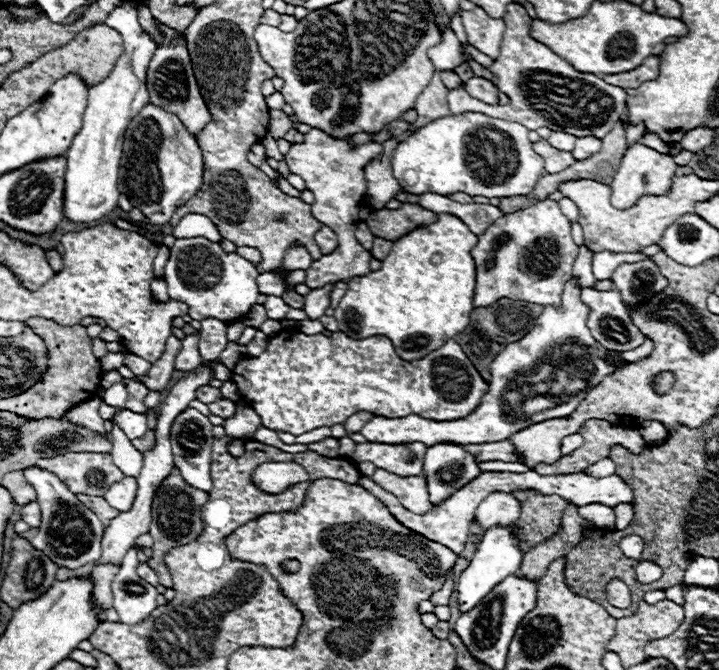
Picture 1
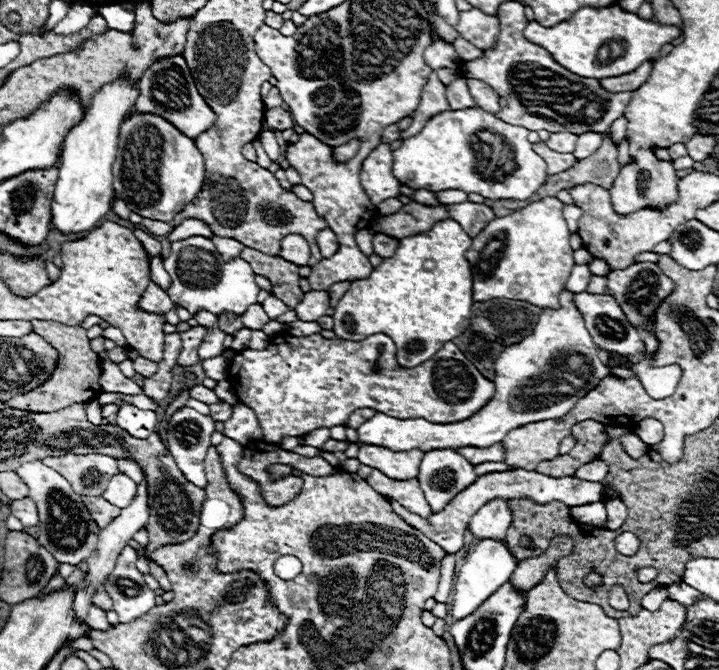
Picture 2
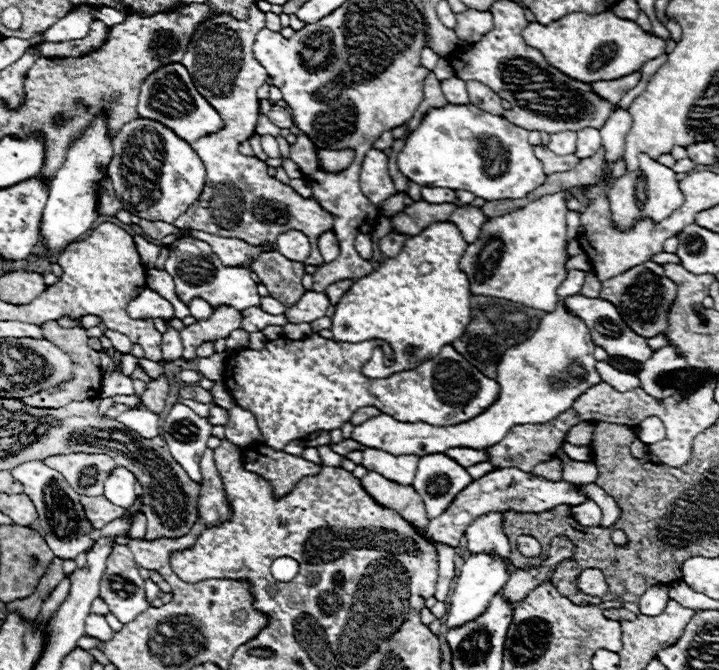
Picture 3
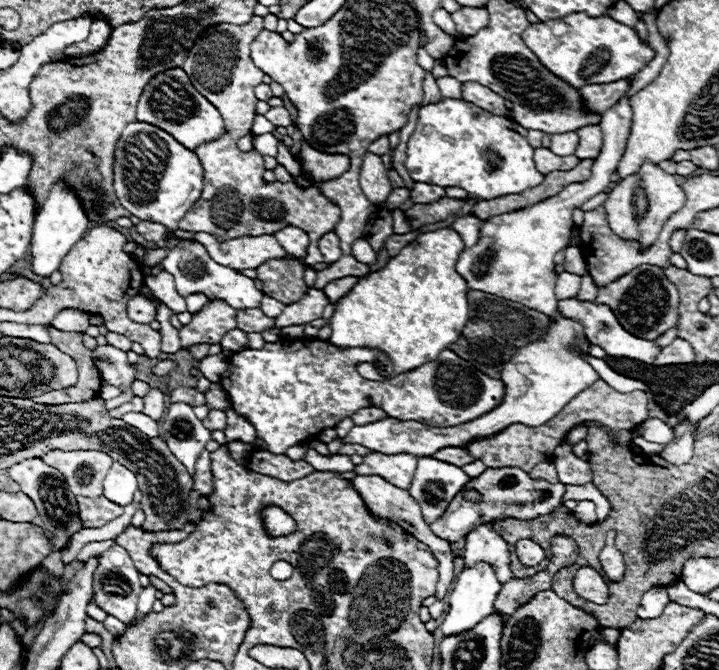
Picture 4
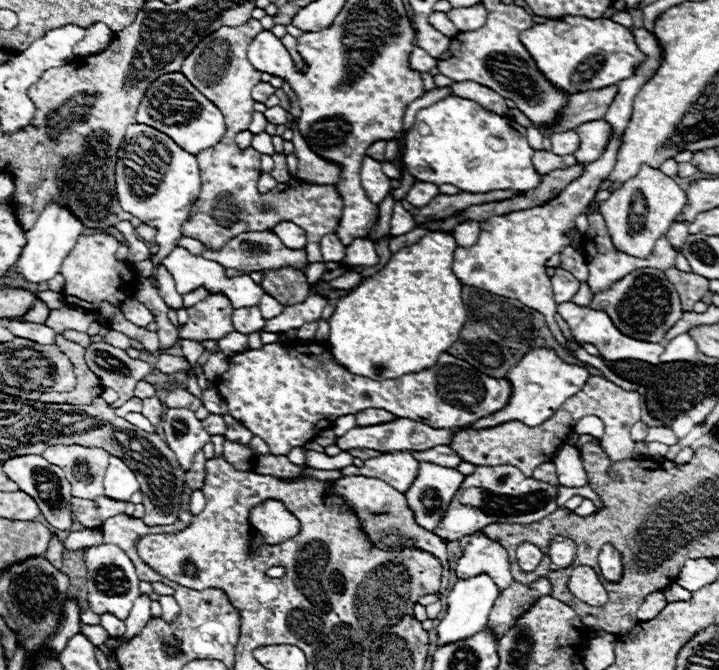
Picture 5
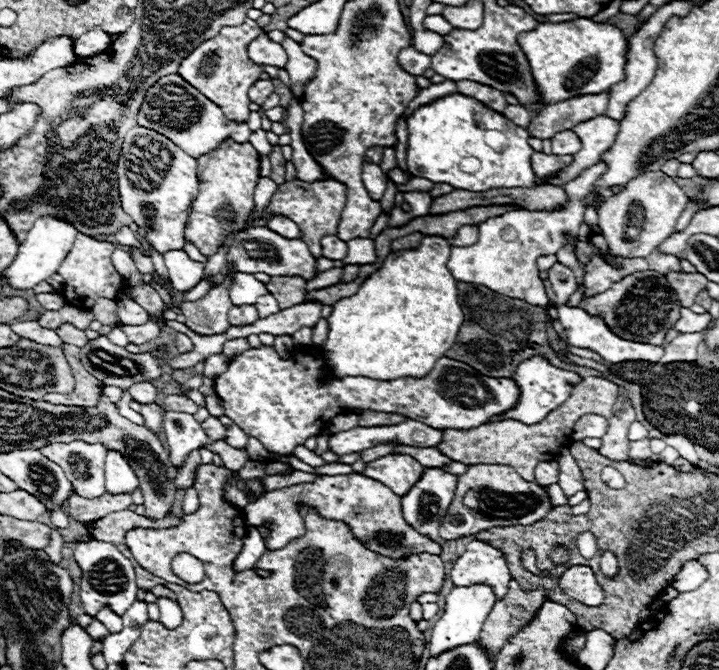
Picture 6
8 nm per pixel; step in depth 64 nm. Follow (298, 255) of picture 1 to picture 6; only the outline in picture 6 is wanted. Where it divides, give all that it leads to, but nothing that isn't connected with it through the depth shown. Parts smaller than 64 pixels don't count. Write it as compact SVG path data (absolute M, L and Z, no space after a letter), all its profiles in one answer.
M274 214L268 218L268 228L272 228L274 232L280 232L280 236L288 236L288 238L300 238L300 230L298 226L288 220L286 216L280 216L280 214Z

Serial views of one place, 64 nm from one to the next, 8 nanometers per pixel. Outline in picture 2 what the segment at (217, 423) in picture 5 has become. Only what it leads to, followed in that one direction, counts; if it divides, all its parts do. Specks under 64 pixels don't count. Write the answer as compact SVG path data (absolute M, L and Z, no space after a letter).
M216 402L216 404L210 406L210 418L212 418L212 420L216 420L216 422L226 422L230 416L232 416L232 408L228 408L228 404Z

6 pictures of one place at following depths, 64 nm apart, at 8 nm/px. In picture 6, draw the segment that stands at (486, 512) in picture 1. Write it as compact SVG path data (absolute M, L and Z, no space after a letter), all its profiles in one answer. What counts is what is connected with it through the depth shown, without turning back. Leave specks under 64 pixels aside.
M474 540L454 562L450 580L454 586L488 584L496 592L496 600L502 600L508 592L508 582L512 580L512 576L500 550L488 544L480 544L480 540Z

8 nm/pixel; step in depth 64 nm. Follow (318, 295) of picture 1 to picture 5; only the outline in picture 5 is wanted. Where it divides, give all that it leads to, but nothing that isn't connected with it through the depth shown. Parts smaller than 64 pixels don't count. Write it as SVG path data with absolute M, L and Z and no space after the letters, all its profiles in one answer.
M314 290L308 294L308 298L300 304L294 304L294 306L286 306L280 316L274 316L270 320L266 320L264 324L264 332L288 332L288 330L294 330L294 328L300 328L304 324L310 324L310 322L316 322L320 320L322 316L322 308L326 306L328 302L318 296Z

